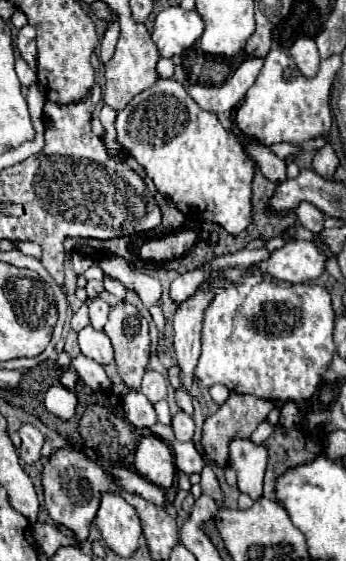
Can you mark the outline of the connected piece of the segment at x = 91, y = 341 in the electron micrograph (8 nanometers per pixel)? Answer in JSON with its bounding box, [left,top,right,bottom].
[79,326,113,366]

